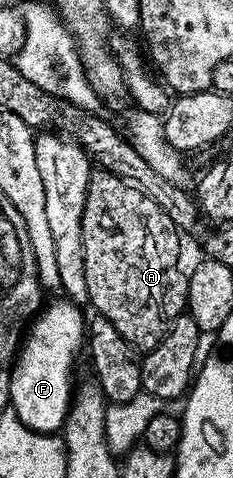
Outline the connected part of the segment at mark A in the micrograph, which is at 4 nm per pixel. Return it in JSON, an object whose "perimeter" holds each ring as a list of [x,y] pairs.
{"perimeter":[[[107,170],[90,174],[83,213],[88,306],[107,317],[138,352],[155,349],[174,321],[186,314],[189,276],[181,272],[181,241],[171,218],[138,186]]]}

